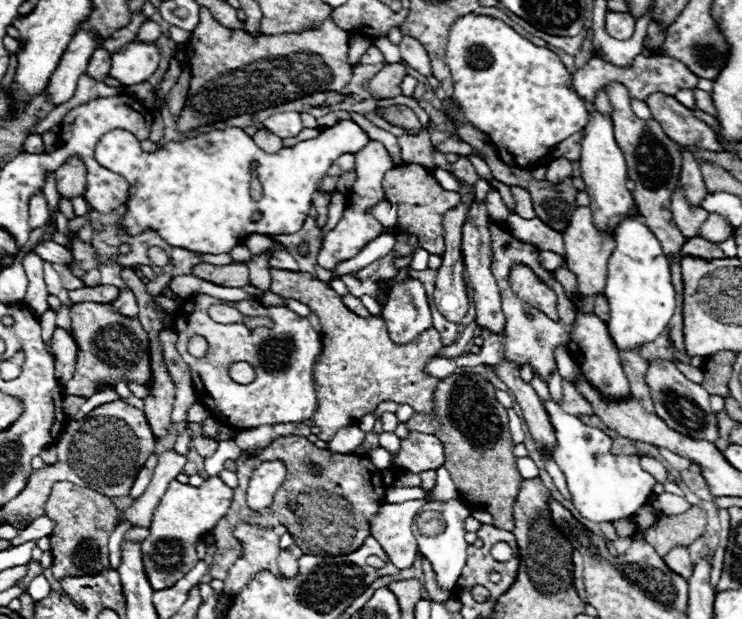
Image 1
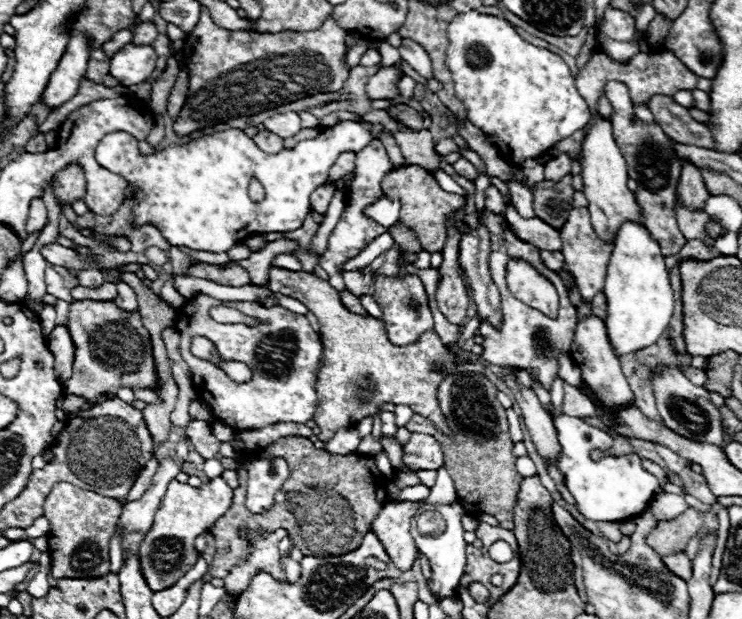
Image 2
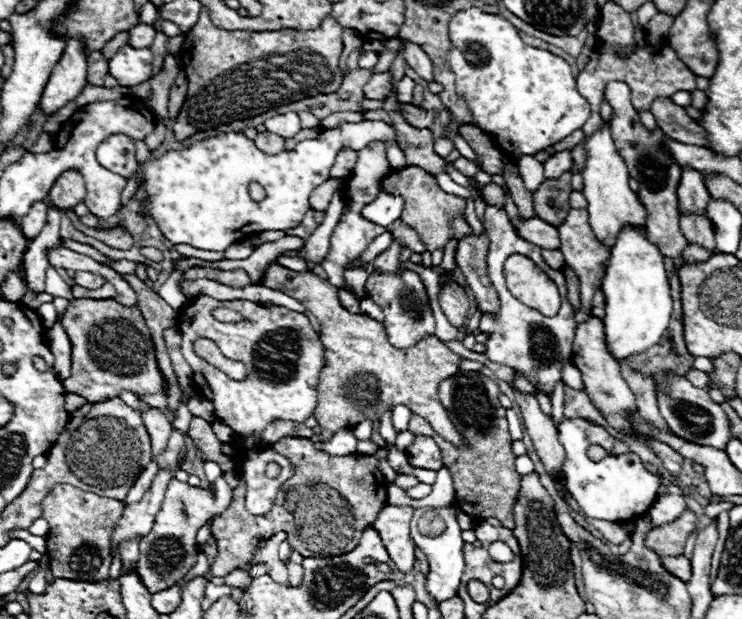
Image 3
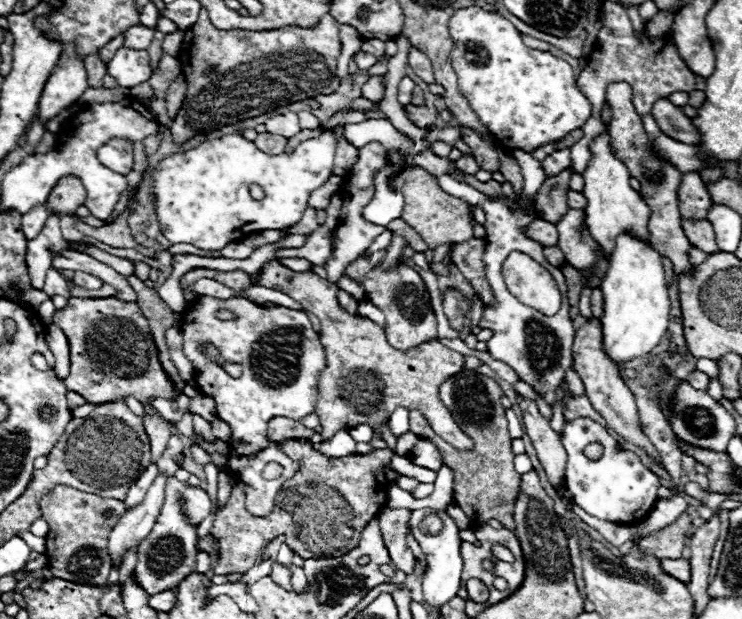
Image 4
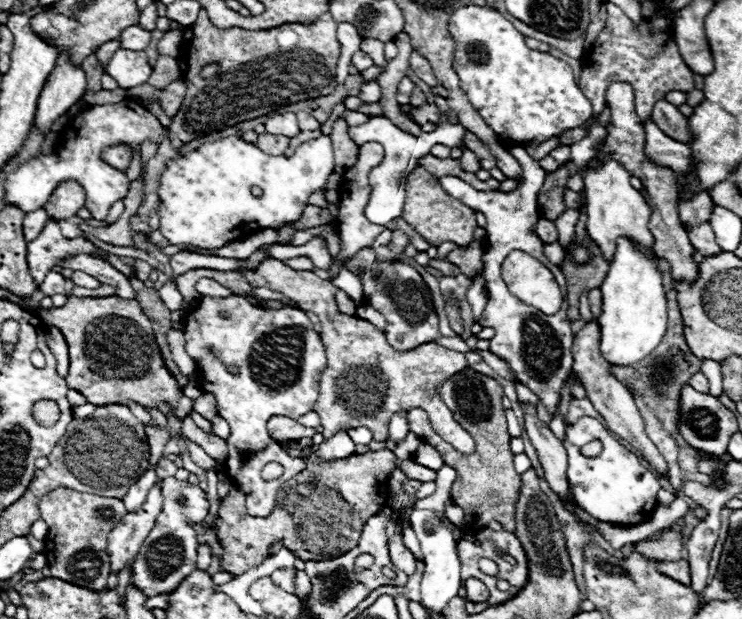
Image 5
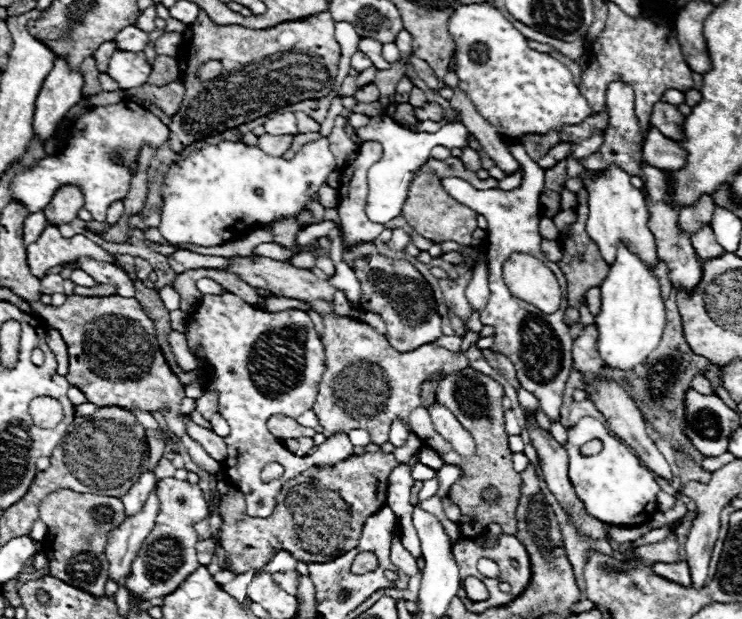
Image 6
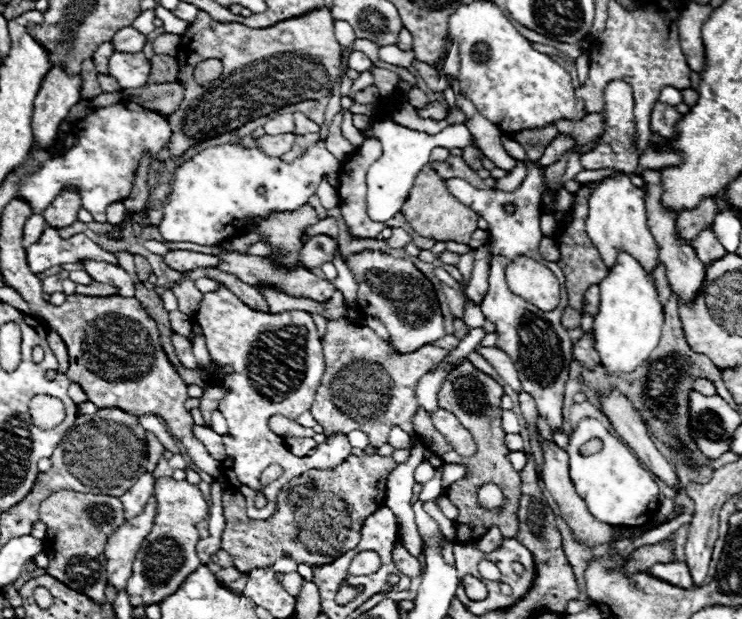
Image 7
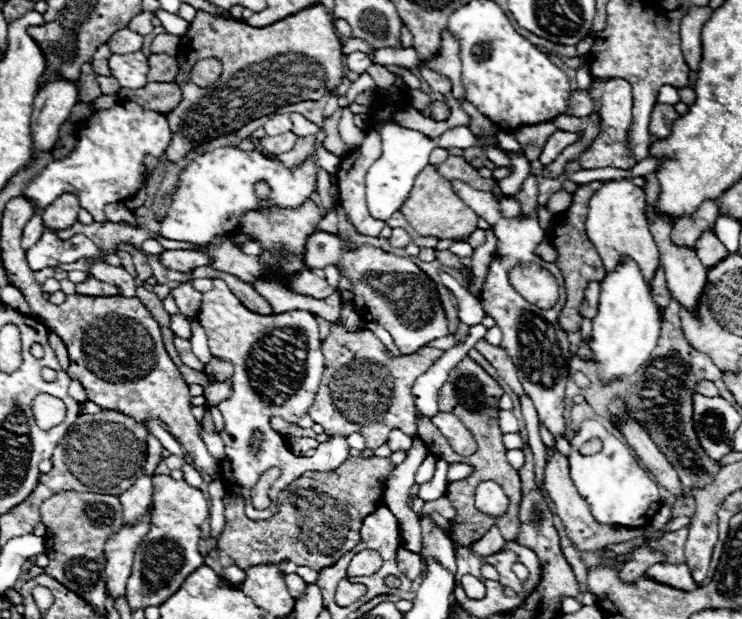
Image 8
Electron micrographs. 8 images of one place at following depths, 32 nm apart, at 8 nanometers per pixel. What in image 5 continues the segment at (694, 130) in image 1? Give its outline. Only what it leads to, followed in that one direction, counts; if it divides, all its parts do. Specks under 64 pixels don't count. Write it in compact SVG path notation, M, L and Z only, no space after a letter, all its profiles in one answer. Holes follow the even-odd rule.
M658 100L654 104L652 120L666 136L670 136L678 142L692 142L694 140L690 134L690 128L688 128L688 118L678 110L678 106L674 106L666 100Z

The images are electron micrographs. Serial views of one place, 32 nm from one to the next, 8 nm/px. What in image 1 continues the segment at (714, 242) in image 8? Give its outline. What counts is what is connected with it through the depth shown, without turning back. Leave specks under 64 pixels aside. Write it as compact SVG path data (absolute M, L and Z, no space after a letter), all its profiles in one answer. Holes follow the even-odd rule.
M678 182L674 188L674 196L672 196L672 214L674 214L674 222L680 228L680 232L686 238L696 238L700 226L706 222L708 212L702 206L692 206L682 190L682 184Z

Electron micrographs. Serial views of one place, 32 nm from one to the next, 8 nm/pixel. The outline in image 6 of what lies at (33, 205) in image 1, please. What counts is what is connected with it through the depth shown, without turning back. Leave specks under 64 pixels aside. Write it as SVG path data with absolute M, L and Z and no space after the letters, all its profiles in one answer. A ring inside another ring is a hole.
M34 212L34 214L28 214L26 220L24 220L24 244L32 244L34 240L38 240L38 236L42 234L42 230L46 228L48 220L44 216L44 212Z

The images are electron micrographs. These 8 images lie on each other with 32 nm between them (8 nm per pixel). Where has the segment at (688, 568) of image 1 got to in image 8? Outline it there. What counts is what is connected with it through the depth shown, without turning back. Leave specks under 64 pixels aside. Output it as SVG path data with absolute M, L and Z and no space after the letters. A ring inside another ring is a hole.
M654 564L648 568L646 576L660 584L668 584L672 588L684 588L684 590L698 588L686 564Z

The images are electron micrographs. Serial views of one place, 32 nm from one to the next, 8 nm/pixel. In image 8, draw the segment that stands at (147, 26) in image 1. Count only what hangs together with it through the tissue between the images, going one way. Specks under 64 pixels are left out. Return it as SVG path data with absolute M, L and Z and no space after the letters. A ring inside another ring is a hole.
M122 28L118 30L112 38L110 38L110 50L112 54L128 54L128 52L138 52L142 48L142 36L136 34L130 28Z

